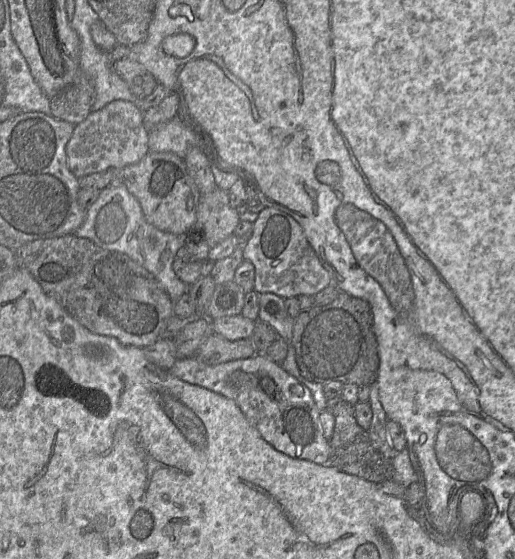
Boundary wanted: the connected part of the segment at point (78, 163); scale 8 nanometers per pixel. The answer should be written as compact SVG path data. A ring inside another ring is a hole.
M125 100L112 101L103 108L91 112L85 120L75 125L72 136L66 145L67 165L71 172L80 178L111 168L123 168L144 158L149 152L149 133L143 124L142 115L143 112L134 103Z

